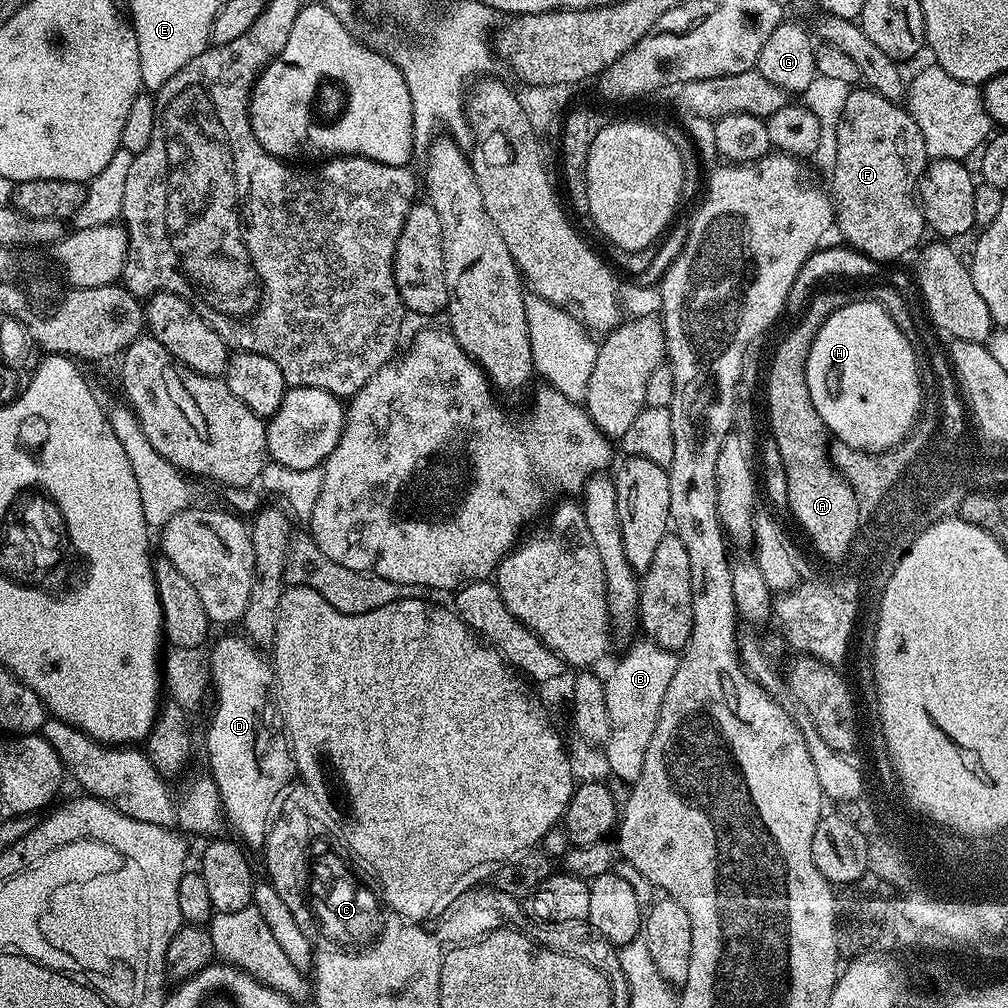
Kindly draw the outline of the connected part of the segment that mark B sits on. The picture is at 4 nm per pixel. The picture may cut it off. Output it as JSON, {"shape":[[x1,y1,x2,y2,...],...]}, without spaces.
{"shape":[[636,638,627,645,624,657,612,668,612,673,604,680,606,714,610,716,610,734,603,751,609,762,613,777,634,782,642,774,642,762,646,746,656,729,660,707,666,694,666,686,674,676,678,663,675,651,668,651,651,638]]}

